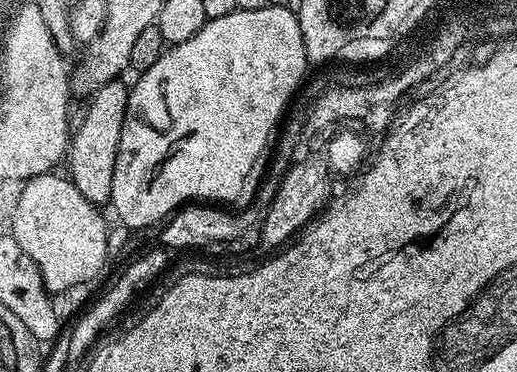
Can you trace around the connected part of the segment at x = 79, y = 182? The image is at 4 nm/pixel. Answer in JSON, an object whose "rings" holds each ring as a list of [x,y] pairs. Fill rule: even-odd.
{"rings":[[[121,78],[108,81],[89,96],[90,108],[87,109],[82,124],[79,127],[77,124],[72,135],[72,146],[68,151],[68,178],[95,205],[109,204],[112,197],[112,173],[116,173],[116,153],[120,149],[120,133],[124,129],[126,102],[130,96],[130,87],[122,82]]]}

